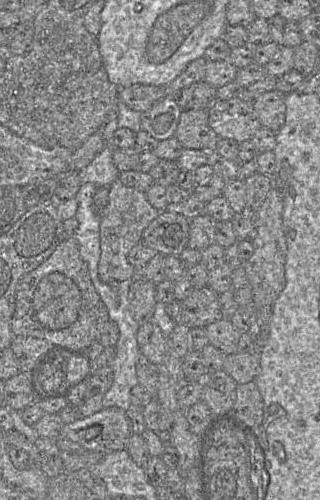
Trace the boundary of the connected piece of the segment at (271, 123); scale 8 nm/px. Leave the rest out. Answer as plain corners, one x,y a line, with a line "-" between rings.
272,90
259,95
252,103
263,128
278,132
286,119
286,95

